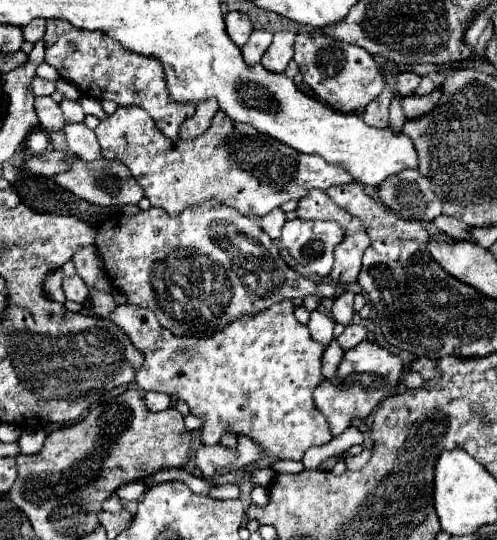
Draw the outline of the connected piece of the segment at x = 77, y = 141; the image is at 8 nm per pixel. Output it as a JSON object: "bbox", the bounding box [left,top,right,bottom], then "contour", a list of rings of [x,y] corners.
{"bbox":[63,123,101,161],"contour":[[[69,123],[63,133],[69,151],[73,151],[77,157],[81,157],[83,161],[101,159],[101,149],[95,139],[95,133],[89,131],[83,123]]]}

